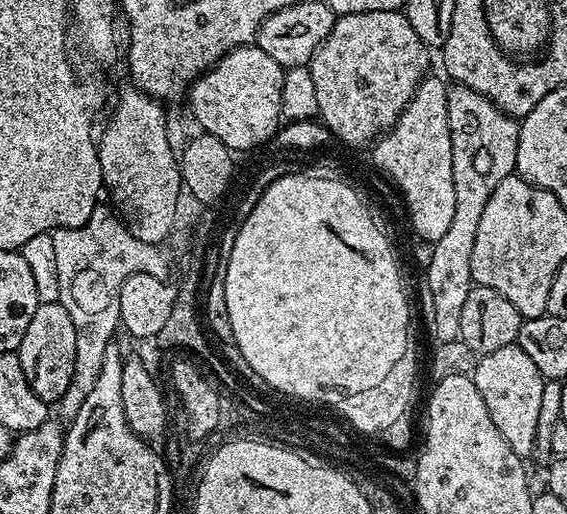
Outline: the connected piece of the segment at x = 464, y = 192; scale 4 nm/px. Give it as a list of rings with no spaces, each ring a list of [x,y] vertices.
[[[454,83],[447,94],[447,126],[451,126],[451,174],[455,182],[455,214],[451,227],[443,238],[432,241],[433,253],[429,267],[424,269],[425,284],[429,287],[429,300],[433,303],[433,317],[429,332],[437,344],[451,342],[460,337],[459,314],[467,294],[473,289],[471,254],[475,246],[475,230],[483,218],[487,198],[503,182],[514,175],[519,150],[520,123],[503,110],[499,110],[483,94],[465,84]]]

